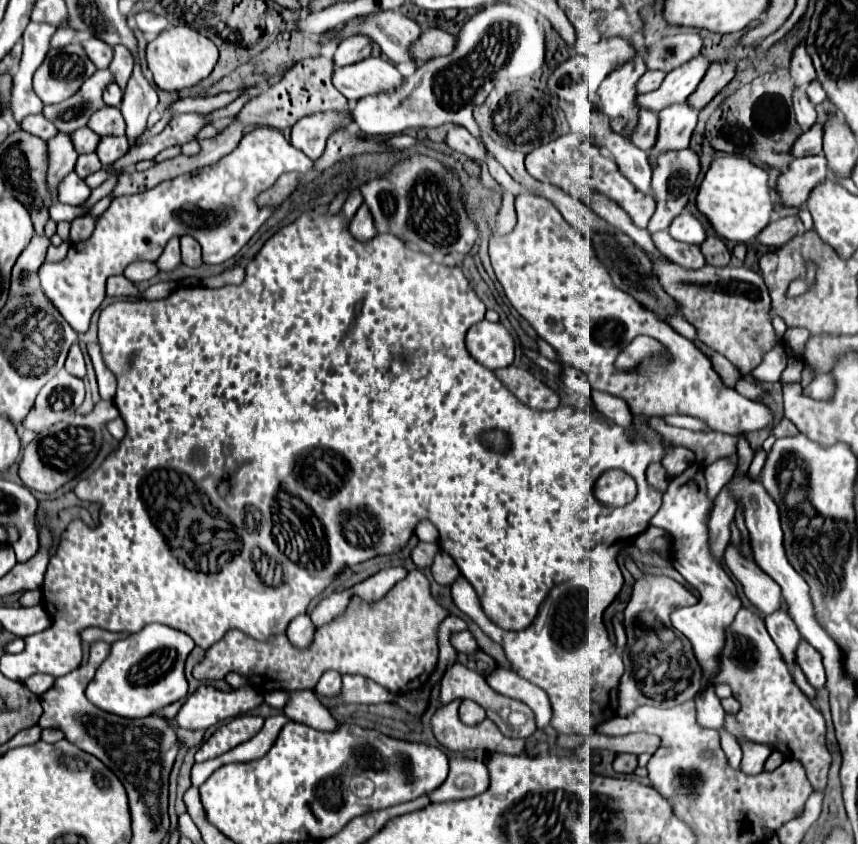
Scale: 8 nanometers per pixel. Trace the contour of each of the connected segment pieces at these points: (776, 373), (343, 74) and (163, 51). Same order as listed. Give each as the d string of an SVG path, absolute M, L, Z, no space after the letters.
M778 345L772 351L768 351L764 361L752 371L752 379L756 379L758 383L766 383L766 381L776 383L784 367L786 367L786 353L784 353L784 347Z
M368 57L348 67L336 67L332 83L348 101L358 101L364 95L396 89L402 85L402 75L386 59Z
M176 25L172 29L162 31L154 41L148 43L146 61L148 61L148 69L154 75L154 83L160 89L180 91L200 83L204 77L210 75L210 71L218 61L218 49L208 37L204 37L196 29L190 29L186 25Z

